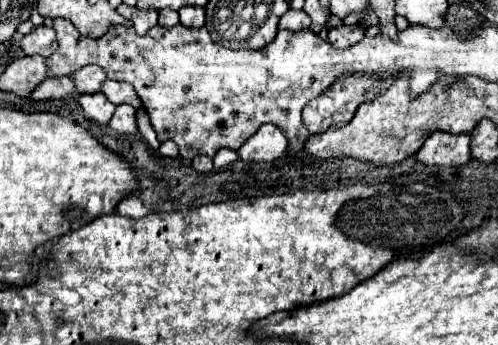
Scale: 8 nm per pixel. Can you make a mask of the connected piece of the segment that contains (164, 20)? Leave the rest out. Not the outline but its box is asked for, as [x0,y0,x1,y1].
[158,8,178,28]

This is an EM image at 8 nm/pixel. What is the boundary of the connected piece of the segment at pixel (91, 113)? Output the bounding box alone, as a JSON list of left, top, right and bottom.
[78,92,114,124]

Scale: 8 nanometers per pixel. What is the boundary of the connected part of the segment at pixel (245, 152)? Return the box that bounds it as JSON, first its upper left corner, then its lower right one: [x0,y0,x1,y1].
[238,124,286,162]

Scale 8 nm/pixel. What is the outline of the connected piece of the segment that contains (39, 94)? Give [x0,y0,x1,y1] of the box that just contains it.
[30,76,74,100]

